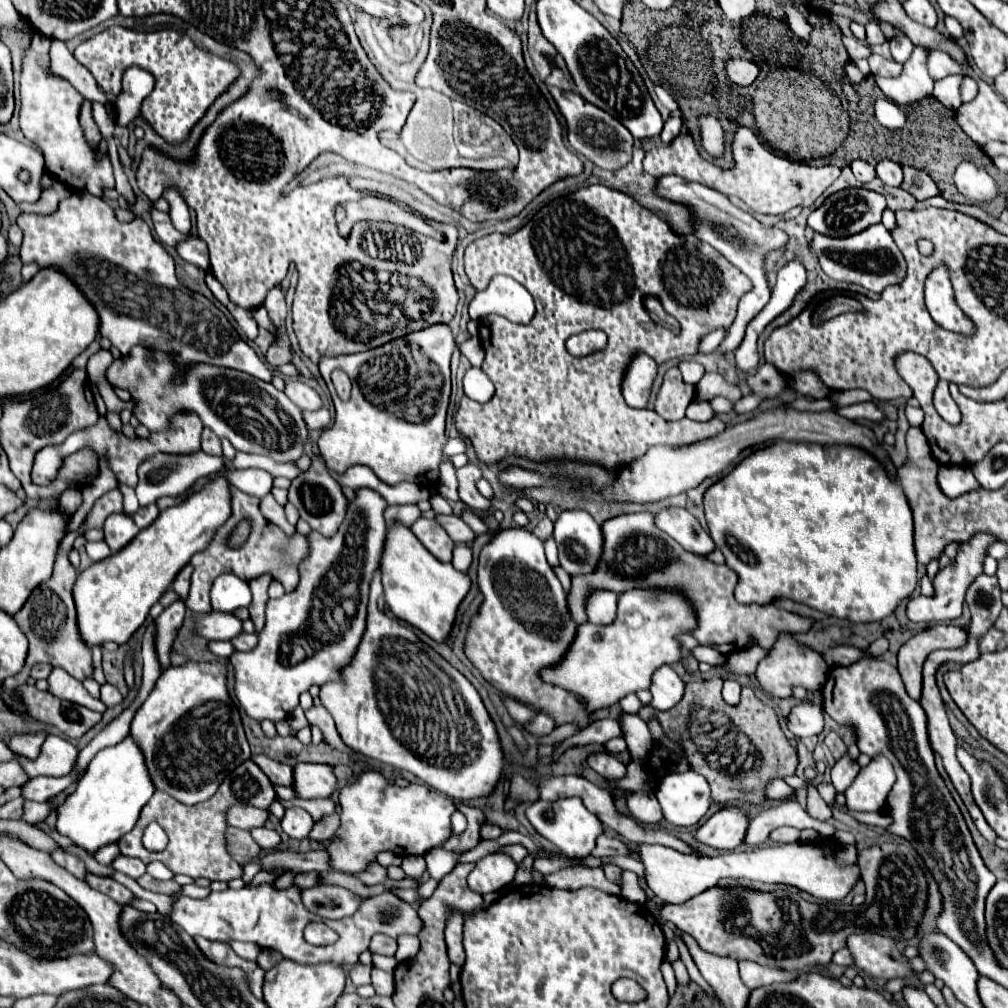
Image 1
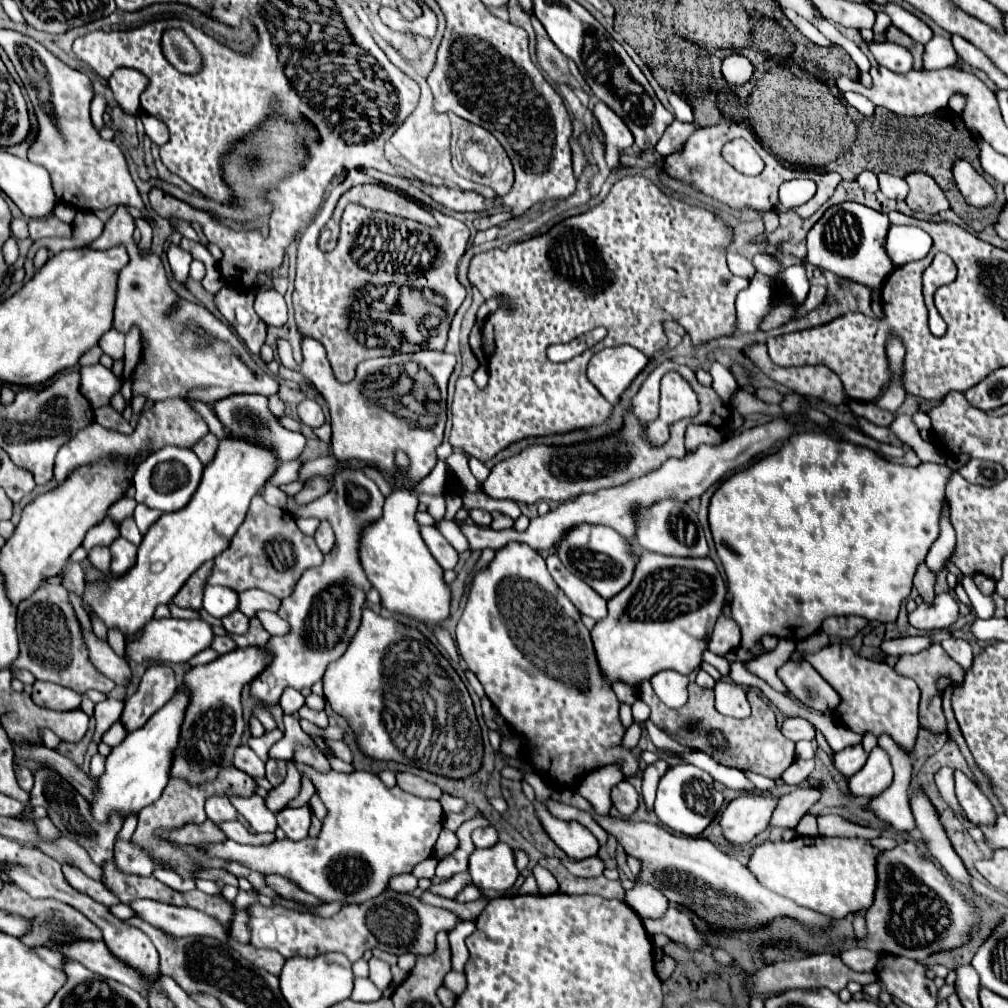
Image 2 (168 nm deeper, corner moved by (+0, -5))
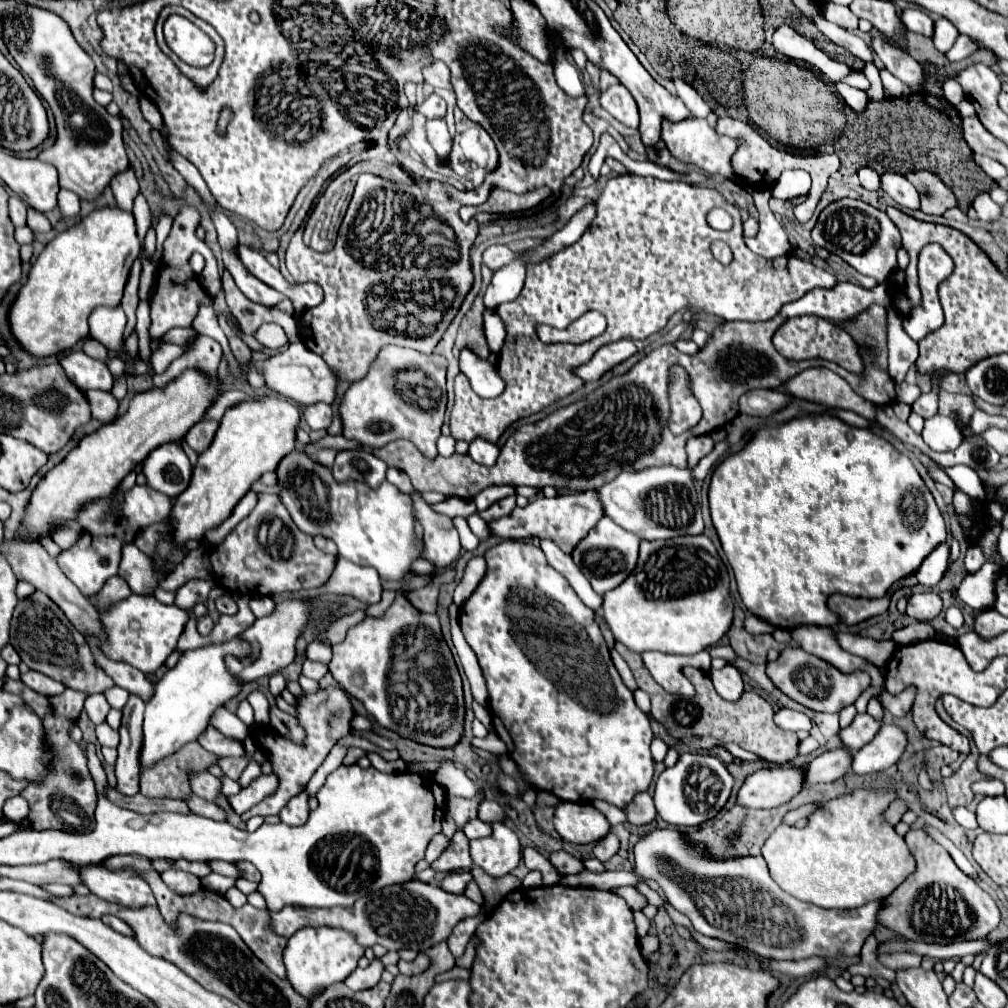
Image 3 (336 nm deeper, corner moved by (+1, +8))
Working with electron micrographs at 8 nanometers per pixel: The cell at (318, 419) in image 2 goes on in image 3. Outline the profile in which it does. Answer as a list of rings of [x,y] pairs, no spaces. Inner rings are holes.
[[[312,403],[304,407],[302,411],[306,423],[316,431],[316,429],[328,429],[330,419],[332,419],[332,409],[326,403]]]

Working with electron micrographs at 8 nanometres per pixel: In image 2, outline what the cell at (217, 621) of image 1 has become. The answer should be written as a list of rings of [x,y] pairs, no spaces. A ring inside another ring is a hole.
[[[153,618],[143,628],[141,634],[127,642],[125,656],[137,664],[143,662],[163,662],[163,664],[177,664],[187,662],[197,652],[209,648],[213,640],[213,632],[205,620],[177,620],[177,618]]]

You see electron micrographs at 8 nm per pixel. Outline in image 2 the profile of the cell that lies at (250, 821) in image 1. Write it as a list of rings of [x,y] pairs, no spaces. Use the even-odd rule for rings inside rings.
[[[211,796],[205,802],[205,814],[213,822],[227,822],[227,820],[237,820],[237,810],[231,806],[229,798],[225,796]]]

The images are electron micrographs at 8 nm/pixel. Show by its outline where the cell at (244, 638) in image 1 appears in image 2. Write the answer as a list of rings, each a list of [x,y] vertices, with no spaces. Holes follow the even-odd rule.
[[[215,636],[215,640],[211,642],[209,648],[213,648],[213,650],[219,652],[219,654],[227,654],[227,652],[235,650],[237,646],[235,646],[235,642],[233,642],[229,636]]]

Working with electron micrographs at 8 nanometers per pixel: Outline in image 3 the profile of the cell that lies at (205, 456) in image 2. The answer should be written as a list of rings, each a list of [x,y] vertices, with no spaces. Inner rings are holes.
[[[198,421],[188,433],[186,433],[186,443],[196,451],[196,453],[202,453],[210,447],[212,439],[214,439],[214,433],[218,429],[218,421]]]

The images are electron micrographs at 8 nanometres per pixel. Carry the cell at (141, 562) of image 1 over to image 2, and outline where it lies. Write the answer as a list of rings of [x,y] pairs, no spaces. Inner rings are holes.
[[[233,436],[221,440],[215,460],[205,466],[201,484],[191,502],[177,512],[163,514],[143,536],[137,564],[123,578],[113,578],[109,588],[97,588],[97,584],[85,588],[85,602],[107,628],[115,626],[125,636],[133,636],[153,618],[159,604],[169,604],[173,600],[203,562],[213,560],[229,546],[245,520],[251,498],[261,492],[277,466],[279,458],[269,448],[259,448],[259,444],[247,444],[247,440],[235,440]]]

